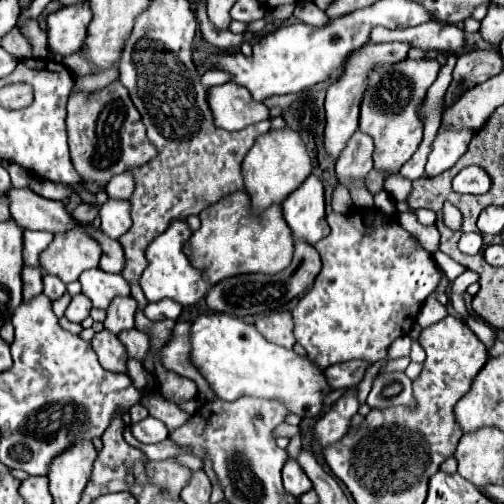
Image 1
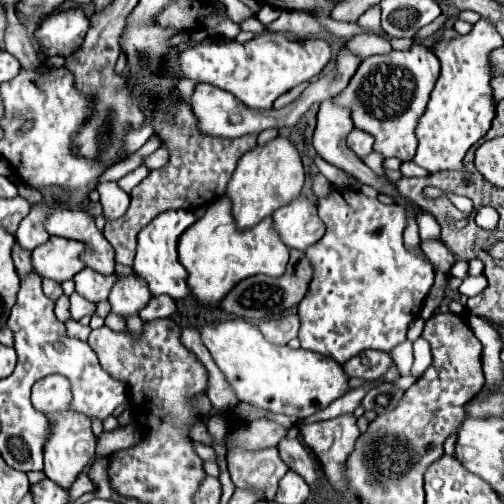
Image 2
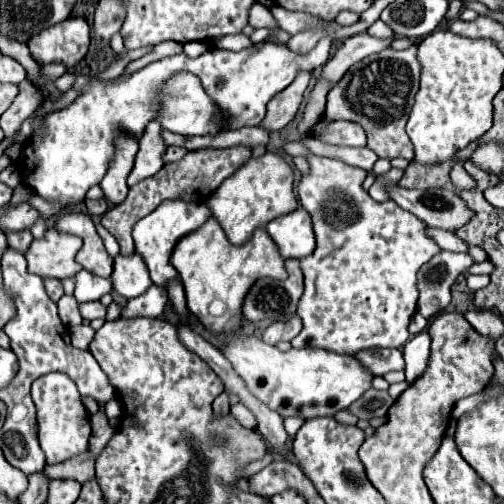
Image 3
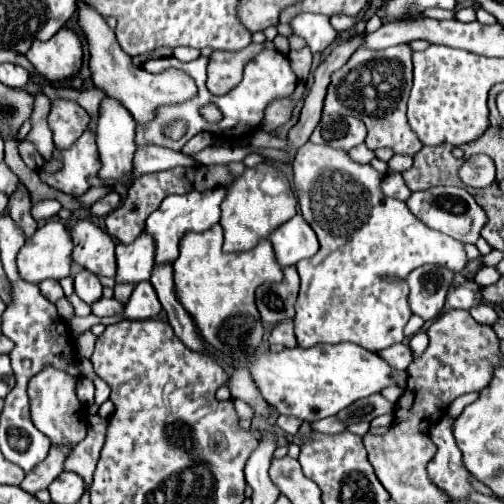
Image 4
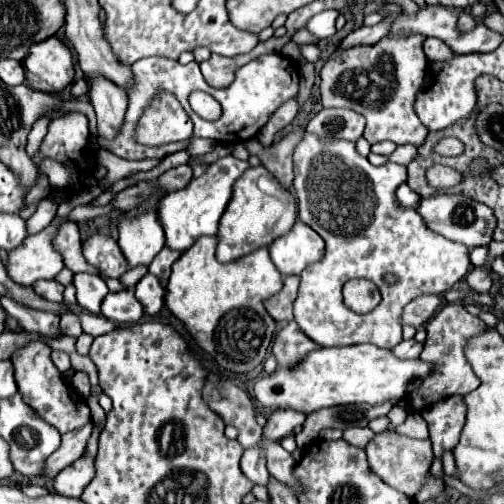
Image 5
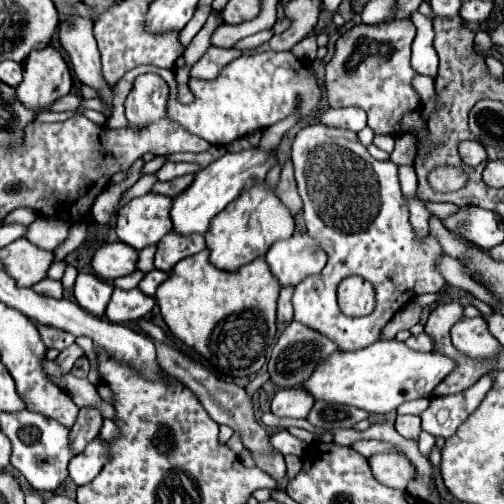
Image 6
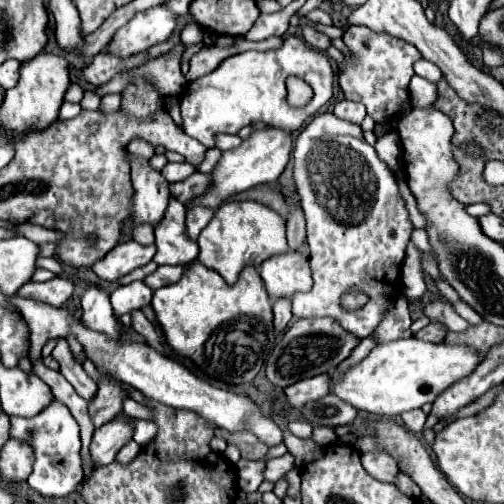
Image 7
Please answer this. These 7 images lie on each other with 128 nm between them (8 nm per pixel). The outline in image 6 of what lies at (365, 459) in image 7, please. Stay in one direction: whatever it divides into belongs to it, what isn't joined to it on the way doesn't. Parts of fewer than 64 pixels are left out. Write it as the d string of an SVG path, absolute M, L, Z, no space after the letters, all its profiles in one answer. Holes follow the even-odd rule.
M380 452L368 458L372 474L384 486L406 490L408 482L414 480L414 466L406 454L398 452Z

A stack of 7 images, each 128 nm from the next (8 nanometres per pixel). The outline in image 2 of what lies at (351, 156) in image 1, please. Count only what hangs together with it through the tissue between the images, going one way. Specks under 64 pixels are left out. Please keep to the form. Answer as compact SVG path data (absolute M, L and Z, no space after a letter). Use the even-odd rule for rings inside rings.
M354 128L354 132L348 136L348 146L352 148L352 152L360 160L364 160L372 152L372 144L374 144L374 140L372 140L372 136L368 132L362 132L362 130Z

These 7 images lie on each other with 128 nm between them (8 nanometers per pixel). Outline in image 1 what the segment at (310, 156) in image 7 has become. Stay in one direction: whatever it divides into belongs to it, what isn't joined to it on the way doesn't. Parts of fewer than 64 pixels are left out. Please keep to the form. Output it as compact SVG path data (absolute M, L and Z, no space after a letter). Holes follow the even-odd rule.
M354 208L348 216L332 212L326 220L332 232L324 240L316 242L316 250L322 256L322 270L310 292L306 292L292 310L294 336L320 370L348 360L374 364L388 356L388 346L398 336L412 330L422 304L438 288L442 272L438 270L432 254L416 238L412 238L394 216L386 216L376 208Z

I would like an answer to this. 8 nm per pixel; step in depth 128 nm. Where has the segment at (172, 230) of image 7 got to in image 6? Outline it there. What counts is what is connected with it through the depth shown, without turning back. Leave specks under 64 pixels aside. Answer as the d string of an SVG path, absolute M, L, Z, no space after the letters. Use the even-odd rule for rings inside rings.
M168 232L168 236L164 236L164 240L160 240L158 244L154 266L162 272L170 272L178 260L200 252L204 246L206 244L204 240L200 240L200 236L196 236L196 240L176 240L176 236Z

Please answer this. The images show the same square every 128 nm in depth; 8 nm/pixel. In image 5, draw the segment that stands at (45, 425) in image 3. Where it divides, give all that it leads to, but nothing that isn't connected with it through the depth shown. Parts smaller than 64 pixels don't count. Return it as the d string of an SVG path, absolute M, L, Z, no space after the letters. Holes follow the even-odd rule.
M32 342L26 348L20 348L16 356L10 358L14 364L14 378L18 382L18 392L24 396L24 402L36 410L36 414L60 434L82 428L90 422L90 408L82 396L68 384L68 380L58 372L50 358L50 348L44 342Z

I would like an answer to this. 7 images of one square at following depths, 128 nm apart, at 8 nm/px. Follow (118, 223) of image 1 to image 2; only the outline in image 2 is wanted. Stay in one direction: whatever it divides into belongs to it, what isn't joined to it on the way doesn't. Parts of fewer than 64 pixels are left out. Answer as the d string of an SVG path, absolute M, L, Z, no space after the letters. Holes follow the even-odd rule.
M102 184L100 188L96 188L100 192L100 204L104 208L104 218L108 222L118 220L126 214L128 206L130 206L130 196L116 184Z

